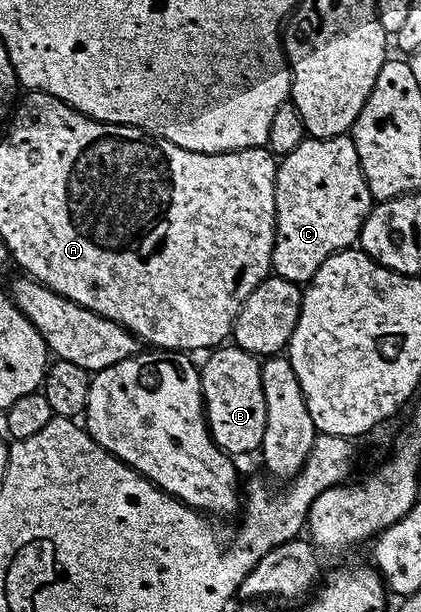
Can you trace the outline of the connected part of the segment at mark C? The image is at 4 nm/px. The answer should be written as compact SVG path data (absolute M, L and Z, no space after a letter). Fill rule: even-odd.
M350 134L328 139L303 139L293 153L278 160L275 168L275 248L271 254L274 274L300 285L306 284L330 255L348 250L358 240L359 230L372 206L369 186L362 175Z

